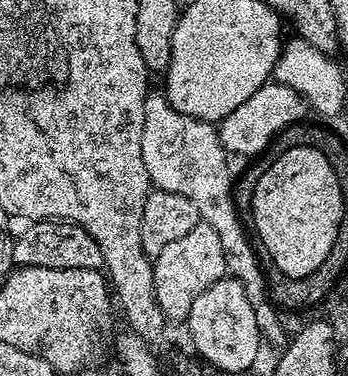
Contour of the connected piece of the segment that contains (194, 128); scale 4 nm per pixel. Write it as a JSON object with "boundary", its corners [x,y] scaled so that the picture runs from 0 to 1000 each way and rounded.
{"boundary":[[[428,247],[417,258],[405,418],[417,418],[417,449],[434,473],[437,500],[543,524],[543,535],[566,545],[575,585],[612,598],[612,612],[624,617],[624,641],[635,641],[635,662],[647,673],[652,731],[698,755],[716,790],[716,811],[727,816],[727,832],[739,843],[747,894],[759,904],[796,899],[796,827],[773,793],[761,723],[747,681],[733,681],[736,660],[727,654],[724,628],[716,614],[710,628],[710,614],[687,585],[690,564],[678,553],[670,516],[670,455],[664,465],[664,444],[652,436],[658,412],[641,399],[621,330],[595,327],[586,316],[557,316],[497,290],[477,250]]]}

